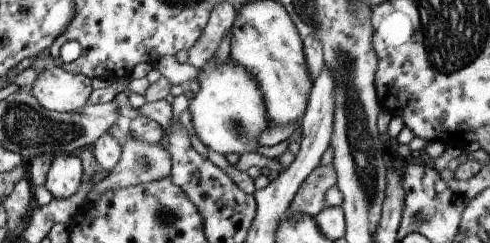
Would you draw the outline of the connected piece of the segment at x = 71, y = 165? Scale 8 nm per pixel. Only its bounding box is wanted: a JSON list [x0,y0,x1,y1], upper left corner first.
[43,153,83,198]

